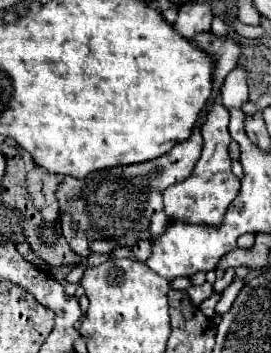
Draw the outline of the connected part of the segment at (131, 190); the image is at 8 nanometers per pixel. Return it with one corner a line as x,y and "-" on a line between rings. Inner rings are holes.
208,108
202,110
200,120
196,122
192,136
180,144
176,144
168,154
132,166
116,166
108,170
98,170
88,174
84,180
76,180
66,176
58,184
58,204
62,208
62,236
70,244
70,248
86,258
90,254
92,240
118,240
120,246
134,246
140,230
150,226
152,214
162,210
162,194
168,186
182,182
194,162
198,162
202,152
202,134
200,128
206,120

